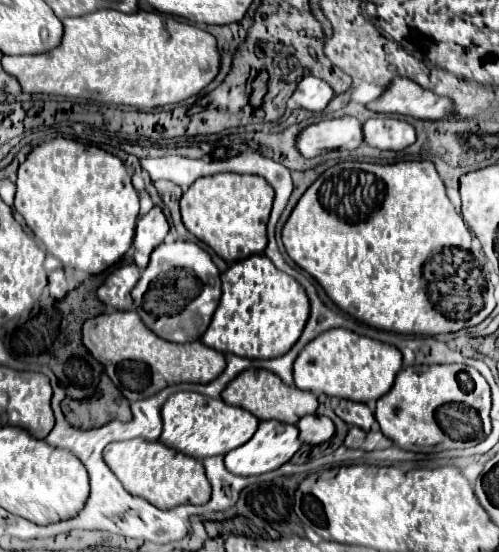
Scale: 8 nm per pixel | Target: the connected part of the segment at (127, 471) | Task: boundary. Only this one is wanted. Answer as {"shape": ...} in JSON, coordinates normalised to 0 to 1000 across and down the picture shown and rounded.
{"shape":[[[236,799],[208,813],[208,835],[265,897],[289,900],[317,922],[345,922],[357,915],[413,915],[421,908],[421,875],[397,832],[369,828],[365,821],[333,810],[321,799]]]}

